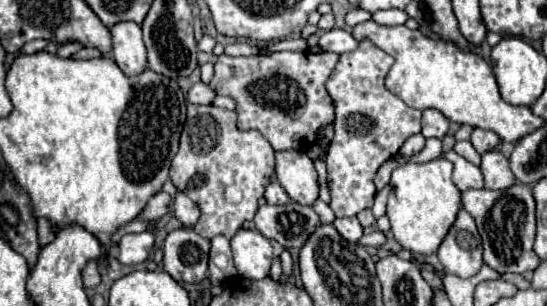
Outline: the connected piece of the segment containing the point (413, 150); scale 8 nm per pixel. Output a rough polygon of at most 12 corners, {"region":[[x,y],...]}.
{"region":[[416,133],[404,141],[396,157],[414,157],[426,139]]}

